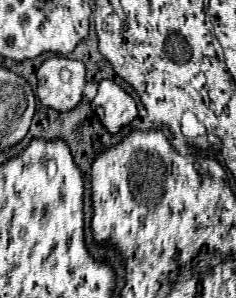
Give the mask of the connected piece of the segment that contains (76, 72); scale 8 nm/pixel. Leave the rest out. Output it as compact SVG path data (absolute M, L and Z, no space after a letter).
M51 56L37 70L37 82L41 104L65 112L79 106L87 84L87 70L81 60Z

